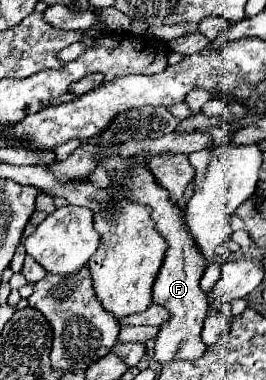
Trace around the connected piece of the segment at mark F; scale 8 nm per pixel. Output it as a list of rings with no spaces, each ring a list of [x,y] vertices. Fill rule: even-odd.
[[[141,164],[133,166],[133,176],[125,178],[127,188],[129,188],[129,198],[133,198],[133,202],[139,204],[147,204],[153,208],[151,212],[151,220],[155,222],[155,230],[167,240],[169,248],[165,252],[165,260],[163,266],[157,274],[157,280],[153,284],[153,302],[167,308],[167,312],[171,314],[171,318],[159,328],[159,334],[155,338],[155,354],[153,358],[159,364],[167,364],[173,360],[197,360],[207,352],[207,346],[201,340],[201,330],[203,330],[203,320],[207,318],[207,296],[205,292],[199,288],[199,280],[201,274],[205,270],[205,258],[199,254],[195,242],[191,240],[189,232],[183,226],[183,210],[177,208],[177,204],[173,204],[167,196],[167,190],[163,190],[153,174],[143,168]]]

